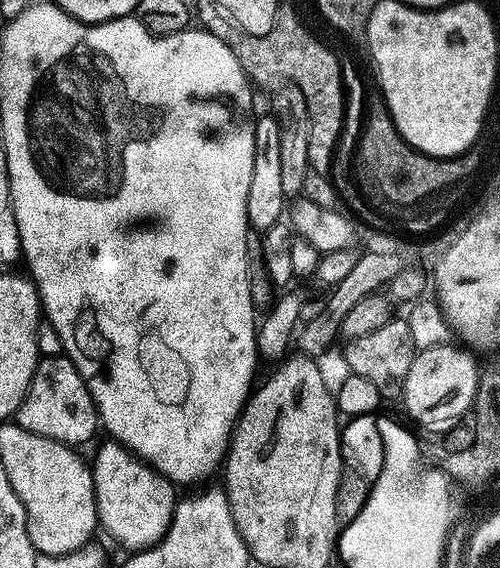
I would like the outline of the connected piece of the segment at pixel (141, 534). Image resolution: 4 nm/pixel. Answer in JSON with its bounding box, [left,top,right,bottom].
[90,443,177,550]

